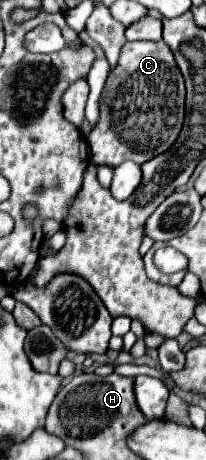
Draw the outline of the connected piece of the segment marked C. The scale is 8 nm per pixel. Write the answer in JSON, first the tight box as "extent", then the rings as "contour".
{"extent":[88,41,184,167],"contour":[[[164,41],[126,43],[122,47],[118,67],[110,71],[110,77],[104,87],[100,99],[100,121],[88,137],[90,159],[94,163],[106,163],[114,167],[128,159],[136,163],[146,163],[156,155],[164,153],[166,149],[170,149],[170,145],[176,141],[182,129],[182,123],[184,123],[184,79],[172,57],[172,51],[166,47]]]}

